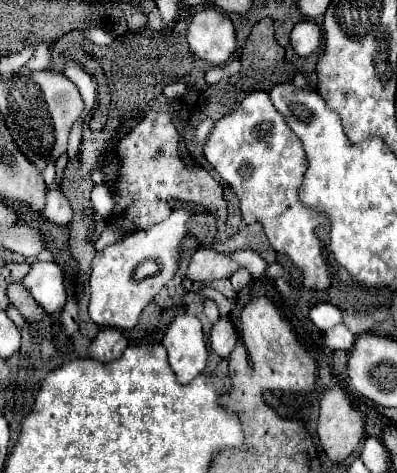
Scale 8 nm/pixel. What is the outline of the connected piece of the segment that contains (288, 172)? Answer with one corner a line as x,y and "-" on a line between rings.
250,93
234,111
218,119
204,145
204,155
218,175
234,189
244,223
262,221
270,245
286,253
302,269
304,287
326,289
330,285
330,273
320,239
314,231
326,221
326,215
306,207
298,199
298,189
308,169
306,151
298,135
288,127
284,115
274,109
268,93

